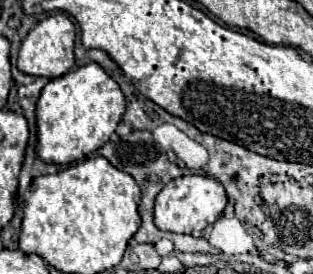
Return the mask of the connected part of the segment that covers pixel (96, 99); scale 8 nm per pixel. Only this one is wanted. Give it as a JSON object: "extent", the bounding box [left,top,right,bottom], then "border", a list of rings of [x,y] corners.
{"extent":[36,63,126,165],"border":[[[88,63],[58,79],[50,79],[36,101],[36,157],[56,165],[82,161],[110,139],[124,111],[126,101],[118,83],[96,63]]]}

